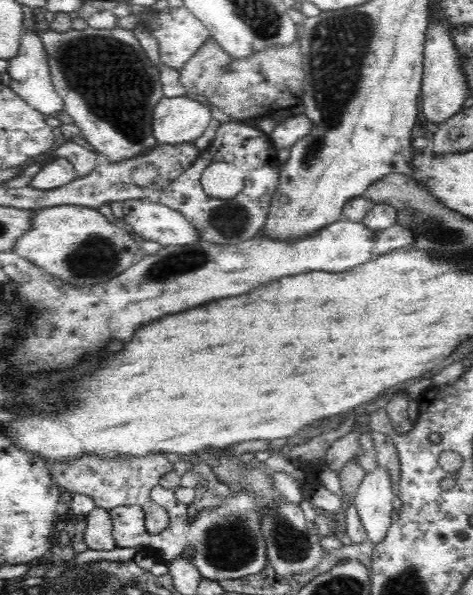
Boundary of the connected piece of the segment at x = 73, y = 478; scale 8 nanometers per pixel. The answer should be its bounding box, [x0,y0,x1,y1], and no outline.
[51,454,173,534]

